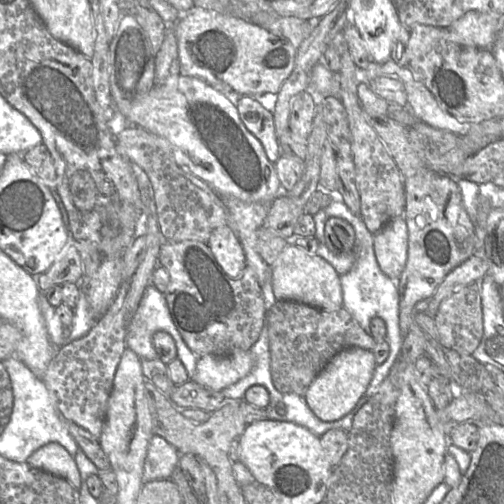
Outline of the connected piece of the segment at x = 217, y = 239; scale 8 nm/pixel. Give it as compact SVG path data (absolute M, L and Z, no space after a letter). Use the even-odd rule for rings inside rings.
M228 225L216 228L207 242L224 272L231 278L239 278L247 265L246 255L236 234Z

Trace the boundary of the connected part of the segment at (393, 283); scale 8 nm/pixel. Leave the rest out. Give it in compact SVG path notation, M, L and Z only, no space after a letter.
M335 197L324 210L320 210L313 215L315 221L315 235L319 243L325 241L325 223L329 217L339 217L349 222L356 234L356 243L353 253L355 262L351 270L340 275L342 287L343 308L345 308L360 324L362 329L370 334L370 320L373 317L380 317L386 325L386 336L384 341L389 345L389 355L387 359L375 366L372 379L365 391L364 397L371 398L388 375L392 364L395 362L400 349L402 347L403 336L401 335L399 326L399 292L397 280L393 280L385 275L380 269L375 252L374 252L374 236L368 234L367 227L361 216L357 216L351 212L341 197Z

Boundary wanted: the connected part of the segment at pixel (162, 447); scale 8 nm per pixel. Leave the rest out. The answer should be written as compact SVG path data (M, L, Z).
M153 435L147 449L143 469L143 484L162 479L170 479L179 467L180 453L164 438Z

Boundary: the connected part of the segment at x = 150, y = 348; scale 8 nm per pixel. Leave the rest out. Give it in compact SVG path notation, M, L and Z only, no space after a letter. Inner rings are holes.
M149 285L144 292L136 312L127 325L127 348L134 351L140 359L157 359L158 355L152 343L152 336L157 331L164 331L172 336L177 348L177 359L183 363L187 370L189 379L192 379L196 371L198 357L189 349L175 326L170 315L164 293L158 291L158 289L153 285Z

